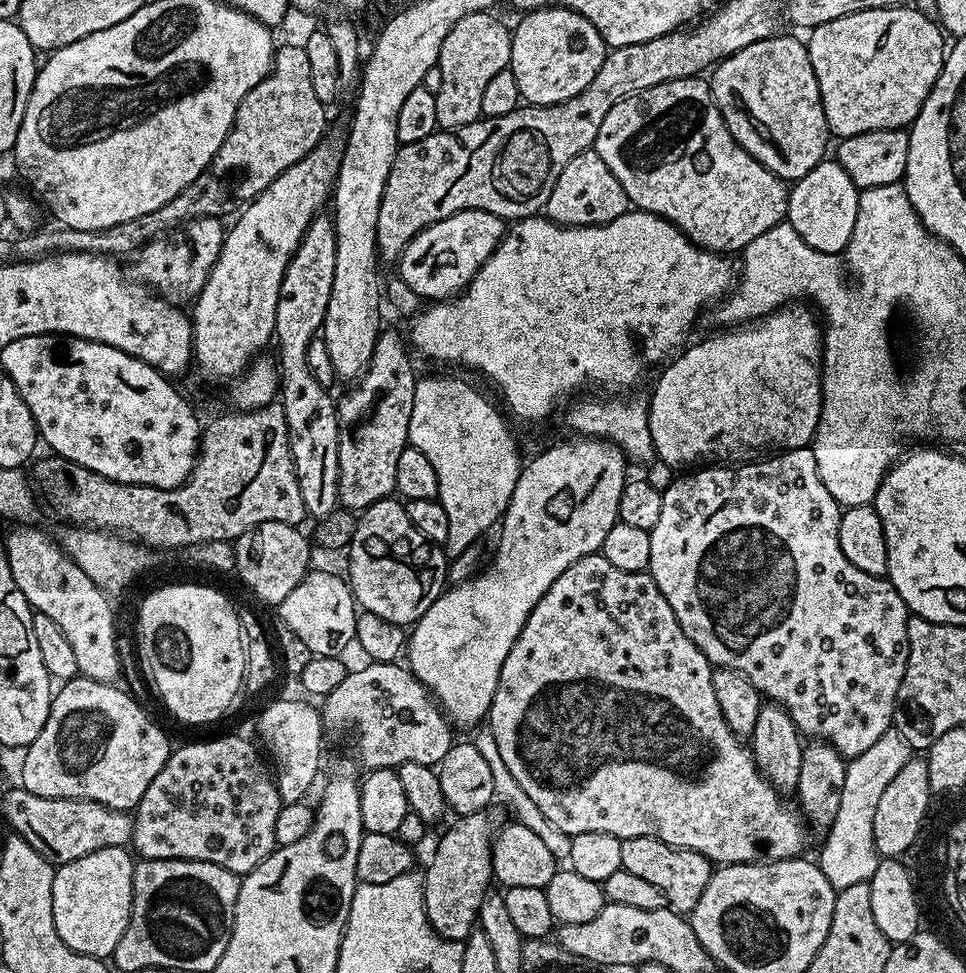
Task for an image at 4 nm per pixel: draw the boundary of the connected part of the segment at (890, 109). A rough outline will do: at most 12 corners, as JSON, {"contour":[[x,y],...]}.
{"contour":[[916,6],[807,33],[829,133],[916,121],[946,55]]}

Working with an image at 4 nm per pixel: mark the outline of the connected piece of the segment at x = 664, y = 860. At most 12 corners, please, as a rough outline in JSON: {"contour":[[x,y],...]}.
{"contour":[[653,836],[622,840],[621,868],[692,913],[714,865]]}

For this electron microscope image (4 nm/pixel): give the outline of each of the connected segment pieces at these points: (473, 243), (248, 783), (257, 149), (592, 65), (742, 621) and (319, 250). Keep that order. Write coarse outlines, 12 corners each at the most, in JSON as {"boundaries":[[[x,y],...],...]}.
{"boundaries":[[[462,210],[422,229],[398,275],[428,302],[460,295],[506,221]],[[240,736],[175,749],[134,809],[146,860],[241,878],[282,801]],[[281,43],[212,159],[244,198],[324,139],[310,58]],[[569,8],[512,34],[521,101],[557,104],[598,74],[602,34]],[[811,447],[680,474],[646,569],[716,668],[851,758],[907,606]],[[317,214],[282,278],[274,344],[309,517],[337,511],[340,414],[314,378],[336,227]]]}

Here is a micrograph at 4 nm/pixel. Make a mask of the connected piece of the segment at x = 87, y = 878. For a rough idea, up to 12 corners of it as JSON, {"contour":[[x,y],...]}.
{"contour":[[133,853],[59,865],[58,938],[111,957],[132,913]]}

